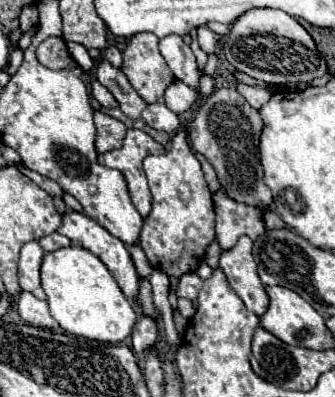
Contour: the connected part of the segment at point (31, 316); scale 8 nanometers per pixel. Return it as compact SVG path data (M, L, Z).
M23 291L23 293L19 295L17 309L19 309L19 315L21 315L29 325L35 325L35 327L41 327L41 329L51 329L51 331L55 331L55 333L61 331L59 323L57 323L57 321L51 317L51 313L49 313L47 301L41 301L41 299L37 299L35 295Z

